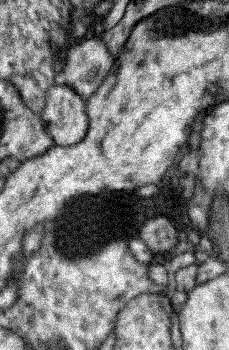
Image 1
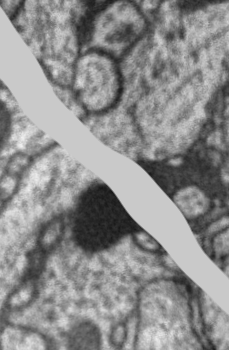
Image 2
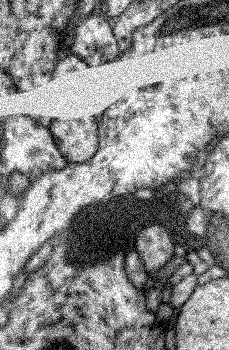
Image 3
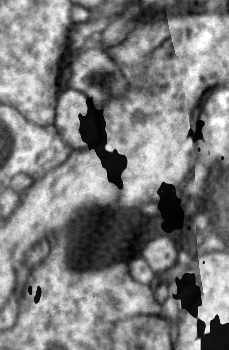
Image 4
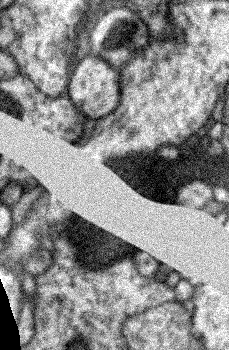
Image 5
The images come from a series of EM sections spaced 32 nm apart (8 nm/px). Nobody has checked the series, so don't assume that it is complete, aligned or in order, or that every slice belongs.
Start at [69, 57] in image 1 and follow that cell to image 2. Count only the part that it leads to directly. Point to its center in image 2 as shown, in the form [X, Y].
[117, 28]

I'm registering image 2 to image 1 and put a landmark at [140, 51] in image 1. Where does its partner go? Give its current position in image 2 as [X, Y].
[168, 25]

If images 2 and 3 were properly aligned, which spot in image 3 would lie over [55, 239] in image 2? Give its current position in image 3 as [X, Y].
[42, 264]

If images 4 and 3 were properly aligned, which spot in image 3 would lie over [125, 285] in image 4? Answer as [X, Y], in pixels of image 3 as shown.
[122, 287]

